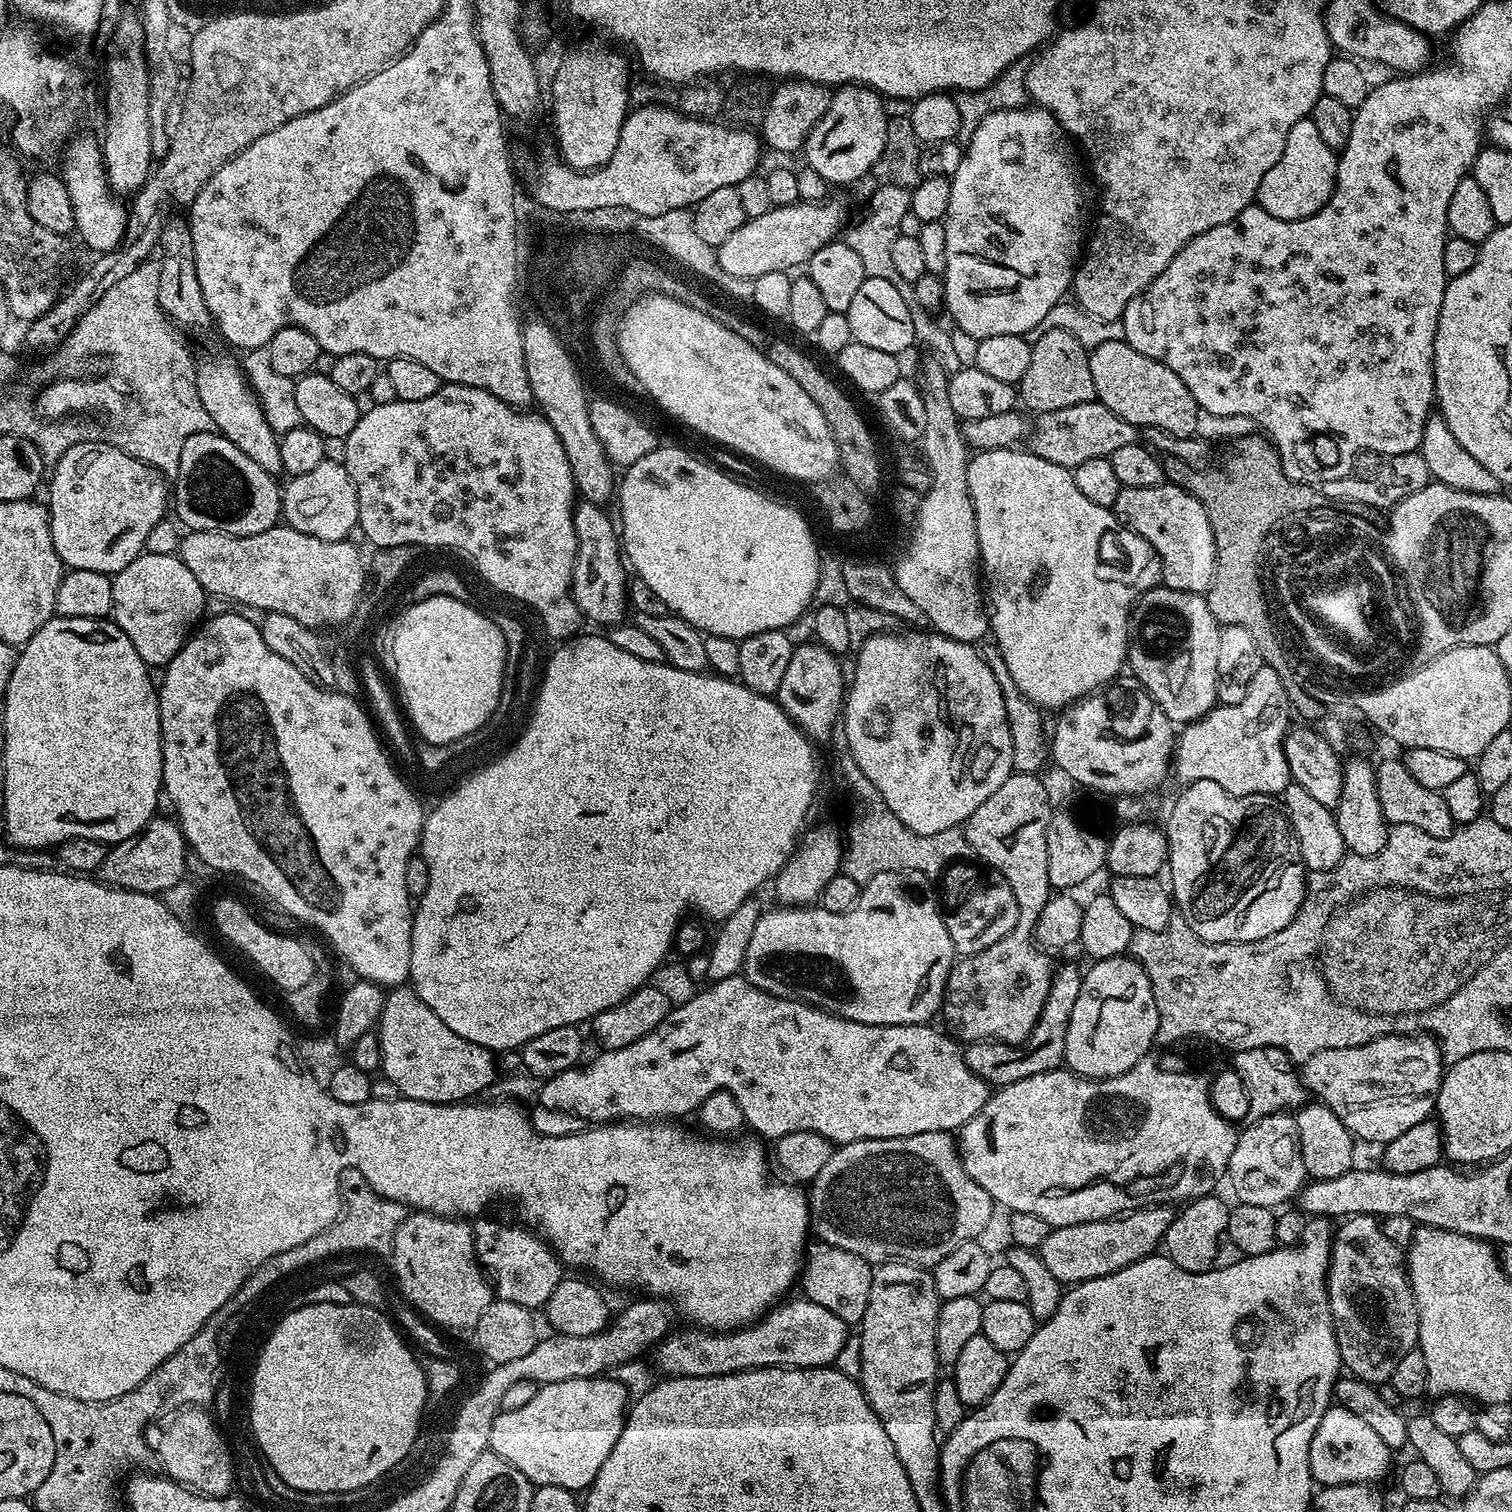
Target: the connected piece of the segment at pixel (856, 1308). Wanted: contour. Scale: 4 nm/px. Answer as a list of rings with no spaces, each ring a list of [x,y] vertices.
[[[816,1242],[813,1248],[811,1245],[807,1249],[798,1284],[804,1287],[803,1299],[818,1302],[818,1306],[830,1310],[830,1314],[838,1314],[838,1318],[842,1318],[845,1324],[856,1326],[866,1314],[866,1306],[870,1302],[873,1271],[873,1265],[868,1264],[866,1258],[859,1254],[850,1254],[850,1250]]]

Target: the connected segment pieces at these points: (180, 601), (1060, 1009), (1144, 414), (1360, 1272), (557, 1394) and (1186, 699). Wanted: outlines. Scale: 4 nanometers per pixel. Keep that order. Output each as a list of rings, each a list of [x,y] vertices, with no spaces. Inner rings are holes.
[[[144,552],[130,566],[115,573],[112,585],[114,623],[134,642],[134,650],[138,650],[145,664],[167,666],[205,615],[206,593],[198,578],[186,570],[179,555]]]
[[[1064,964],[1055,969],[1050,994],[1046,998],[1046,1006],[1034,1026],[1034,1030],[1023,1044],[999,1044],[997,1040],[977,1040],[963,1049],[964,1061],[978,1078],[985,1080],[989,1086],[1003,1086],[1022,1082],[1022,1078],[1034,1078],[1034,1074],[1052,1072],[1064,1064],[1066,1050],[1066,1030],[1070,1026],[1070,1010],[1074,1010],[1074,1002],[1078,1002],[1078,990],[1082,990],[1084,977],[1081,969],[1072,964]]]
[[[1125,339],[1102,342],[1102,346],[1089,351],[1088,361],[1096,399],[1114,410],[1118,418],[1126,418],[1126,422],[1140,428],[1161,428],[1175,436],[1193,435],[1200,409],[1196,407],[1194,394],[1186,390],[1182,378],[1178,378],[1170,366],[1162,366],[1162,362],[1146,358],[1146,354],[1138,354]]]
[[[1349,1216],[1343,1221],[1341,1228],[1335,1229],[1332,1237],[1332,1257],[1328,1263],[1328,1301],[1330,1302],[1330,1314],[1332,1315],[1332,1325],[1334,1334],[1338,1342],[1340,1351],[1340,1362],[1345,1369],[1348,1368],[1353,1377],[1358,1380],[1365,1380],[1367,1384],[1373,1386],[1384,1386],[1389,1383],[1394,1374],[1394,1369],[1398,1367],[1398,1362],[1412,1348],[1417,1347],[1420,1335],[1418,1334],[1418,1310],[1416,1309],[1416,1299],[1412,1293],[1412,1287],[1408,1284],[1408,1274],[1406,1271],[1405,1253],[1395,1244],[1390,1242],[1390,1238],[1384,1232],[1384,1225],[1374,1216]]]
[[[607,1375],[541,1384],[522,1410],[501,1411],[490,1430],[489,1449],[522,1470],[534,1486],[562,1486],[579,1493],[594,1482],[624,1429],[629,1391]]]
[[[1157,586],[1142,593],[1132,606],[1127,667],[1132,667],[1135,683],[1152,695],[1173,725],[1200,720],[1217,705],[1220,629],[1201,593]]]

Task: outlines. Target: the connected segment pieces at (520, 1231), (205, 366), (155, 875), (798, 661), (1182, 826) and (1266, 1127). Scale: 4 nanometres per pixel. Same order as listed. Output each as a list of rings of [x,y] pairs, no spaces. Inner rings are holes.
[[[484,1219],[475,1221],[472,1237],[476,1260],[490,1281],[495,1299],[518,1302],[518,1306],[533,1310],[543,1309],[550,1294],[554,1292],[554,1286],[558,1286],[562,1279],[560,1257],[537,1233],[527,1227],[515,1228],[512,1224],[499,1224],[496,1220]]]
[[[208,356],[196,366],[196,385],[198,398],[202,398],[202,406],[206,406],[206,414],[210,414],[212,427],[220,435],[225,436],[246,458],[258,462],[266,471],[276,474],[282,469],[282,450],[280,449],[280,436],[270,430],[270,422],[266,422],[264,411],[256,399],[256,393],[239,359],[232,356]]]
[[[160,814],[149,820],[148,825],[131,840],[111,845],[98,872],[103,883],[111,884],[113,888],[121,888],[127,892],[163,894],[185,879],[188,856],[190,860],[190,849],[184,835],[180,833],[179,824],[175,819],[168,817],[167,820]]]
[[[819,642],[797,643],[790,654],[790,663],[786,665],[782,686],[778,686],[774,697],[797,728],[801,728],[813,742],[830,739],[832,731],[835,728],[837,731],[838,721],[844,711],[846,672],[840,669],[836,660],[839,660],[837,653]]]
[[[1199,780],[1193,784],[1179,789],[1180,797],[1172,804],[1168,812],[1168,824],[1166,823],[1166,835],[1168,837],[1168,863],[1167,875],[1172,875],[1170,883],[1170,895],[1178,909],[1179,915],[1194,930],[1198,939],[1205,944],[1237,944],[1238,942],[1258,942],[1262,938],[1270,938],[1270,934],[1278,934],[1298,914],[1298,910],[1304,901],[1306,891],[1306,869],[1300,860],[1300,851],[1296,845],[1296,839],[1292,837],[1292,828],[1288,824],[1288,818],[1284,815],[1281,805],[1270,796],[1232,796],[1218,782]]]
[[[1283,1115],[1267,1116],[1261,1120],[1252,1120],[1245,1132],[1236,1137],[1234,1154],[1230,1154],[1227,1183],[1232,1183],[1235,1199],[1250,1206],[1266,1206],[1276,1210],[1288,1199],[1295,1197],[1302,1187],[1302,1172],[1299,1167],[1284,1168],[1284,1136],[1280,1131],[1284,1128]]]

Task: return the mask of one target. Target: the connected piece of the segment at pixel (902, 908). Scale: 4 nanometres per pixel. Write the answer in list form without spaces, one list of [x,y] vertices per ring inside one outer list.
[[[883,872],[874,874],[870,882],[860,889],[858,902],[845,912],[831,912],[819,906],[776,906],[773,912],[765,911],[760,917],[750,944],[746,949],[742,975],[758,990],[768,992],[772,996],[781,996],[787,1000],[800,1000],[803,1004],[813,1004],[823,1012],[833,1012],[854,1022],[873,1024],[874,1026],[894,1026],[895,1024],[928,1024],[931,1016],[941,1011],[944,1002],[944,991],[948,975],[952,972],[952,965],[957,959],[954,942],[950,942],[950,934],[946,930],[944,912],[932,900],[924,900],[928,896],[929,881],[921,872]]]

